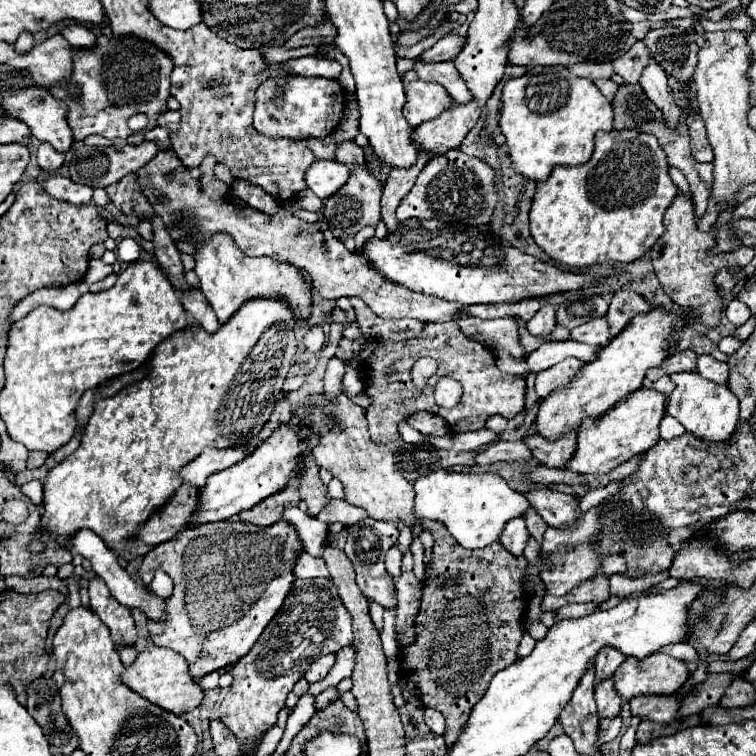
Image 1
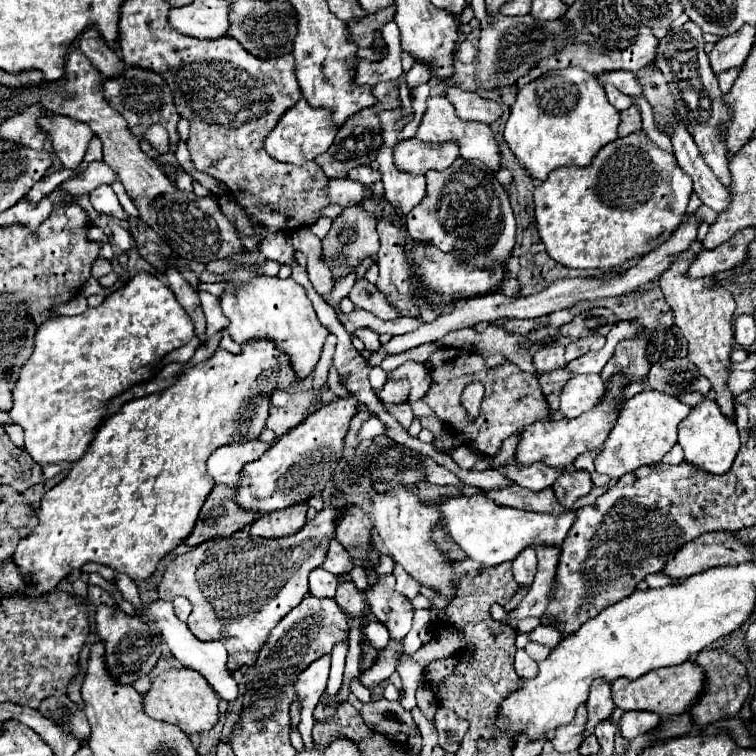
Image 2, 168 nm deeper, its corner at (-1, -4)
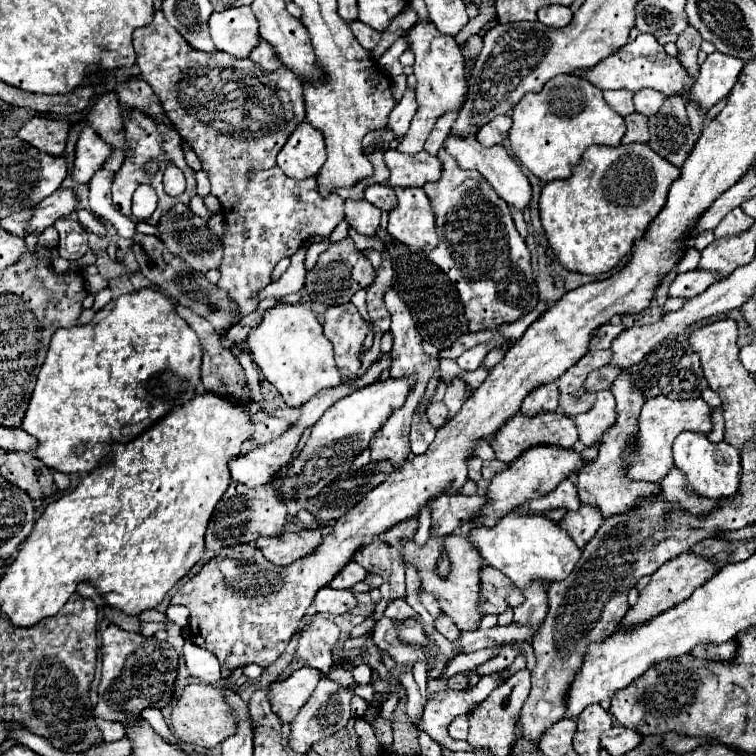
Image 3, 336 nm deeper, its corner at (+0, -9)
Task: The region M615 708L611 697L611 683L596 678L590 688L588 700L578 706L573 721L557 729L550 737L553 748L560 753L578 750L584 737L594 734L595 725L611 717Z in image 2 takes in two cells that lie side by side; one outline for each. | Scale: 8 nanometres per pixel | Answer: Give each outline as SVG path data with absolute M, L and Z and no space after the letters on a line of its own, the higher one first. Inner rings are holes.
M596 678L590 688L586 701L588 719L584 730L584 737L594 734L595 725L612 716L616 708L611 697L611 683L605 679Z
M580 704L575 711L573 721L557 729L552 734L551 744L556 752L567 753L578 750L584 739L584 730L588 719L587 704Z

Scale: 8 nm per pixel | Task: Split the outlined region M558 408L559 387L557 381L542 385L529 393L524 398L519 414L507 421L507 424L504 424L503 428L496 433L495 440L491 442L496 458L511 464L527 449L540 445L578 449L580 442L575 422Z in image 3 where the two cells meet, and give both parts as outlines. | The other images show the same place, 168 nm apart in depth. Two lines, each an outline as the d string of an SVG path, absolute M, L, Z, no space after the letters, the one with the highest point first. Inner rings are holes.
M552 381L534 389L520 407L521 416L534 417L544 412L555 412L559 408L559 387L557 381Z
M558 409L555 412L540 413L534 417L516 414L516 416L512 417L512 420L504 424L503 428L500 428L495 435L495 440L491 442L496 458L508 464L516 461L527 449L540 445L578 449L580 442L574 420Z

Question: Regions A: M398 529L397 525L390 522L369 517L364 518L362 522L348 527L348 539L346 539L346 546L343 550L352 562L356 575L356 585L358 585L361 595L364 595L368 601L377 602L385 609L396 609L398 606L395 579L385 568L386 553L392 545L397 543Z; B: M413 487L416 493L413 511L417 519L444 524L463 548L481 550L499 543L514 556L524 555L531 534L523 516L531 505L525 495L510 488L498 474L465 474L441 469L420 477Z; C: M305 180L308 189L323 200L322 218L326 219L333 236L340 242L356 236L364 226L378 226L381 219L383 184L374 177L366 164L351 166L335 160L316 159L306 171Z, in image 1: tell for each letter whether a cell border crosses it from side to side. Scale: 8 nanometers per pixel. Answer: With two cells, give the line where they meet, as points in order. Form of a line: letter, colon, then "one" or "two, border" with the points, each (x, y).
A: one
B: two, border (522, 517), (515, 517), (504, 526), (499, 542)
C: two, border (352, 166), (352, 171), (346, 181), (323, 201)

